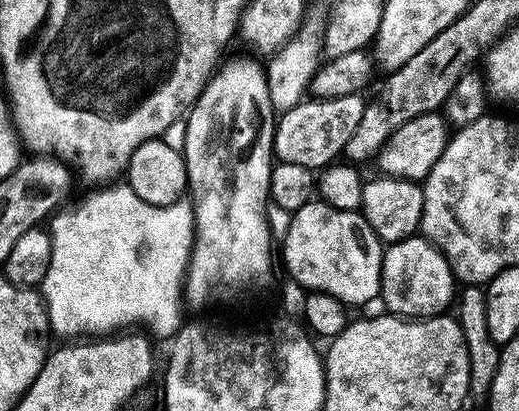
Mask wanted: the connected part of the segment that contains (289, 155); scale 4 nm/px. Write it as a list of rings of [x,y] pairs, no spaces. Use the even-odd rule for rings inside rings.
[[[361,94],[349,95],[348,97],[336,97],[335,99],[307,98],[287,111],[277,116],[272,136],[274,145],[272,155],[279,163],[289,161],[291,165],[304,165],[311,169],[325,169],[335,162],[337,155],[341,156],[348,145],[348,137],[356,133],[356,125],[360,125],[360,117],[364,117],[364,109],[367,100]]]

